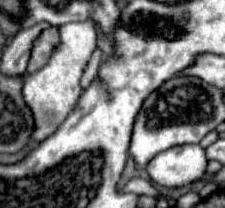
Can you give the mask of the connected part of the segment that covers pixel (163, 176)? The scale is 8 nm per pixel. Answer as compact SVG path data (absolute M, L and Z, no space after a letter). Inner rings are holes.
M199 144L173 146L157 154L149 164L147 172L157 186L179 188L197 182L207 168L205 150Z

